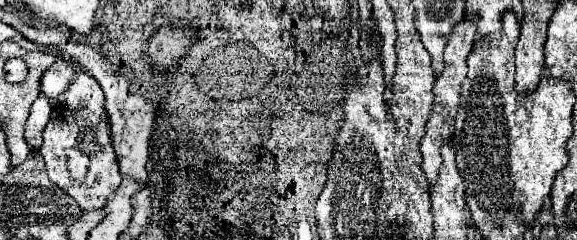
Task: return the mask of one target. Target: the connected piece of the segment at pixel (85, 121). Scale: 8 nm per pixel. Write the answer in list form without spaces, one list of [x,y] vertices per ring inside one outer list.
[[[75,66],[77,78],[69,84],[69,88],[59,96],[59,102],[73,110],[73,116],[83,132],[79,150],[85,154],[97,152],[97,142],[95,142],[95,132],[99,122],[109,122],[109,116],[103,108],[105,96],[103,90],[97,82],[93,82],[93,76],[87,74],[83,68]]]

